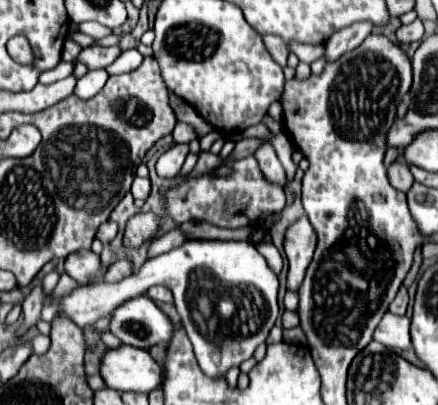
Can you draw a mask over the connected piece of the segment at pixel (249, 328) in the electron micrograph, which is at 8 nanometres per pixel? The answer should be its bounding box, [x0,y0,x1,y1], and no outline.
[40,240,278,380]

